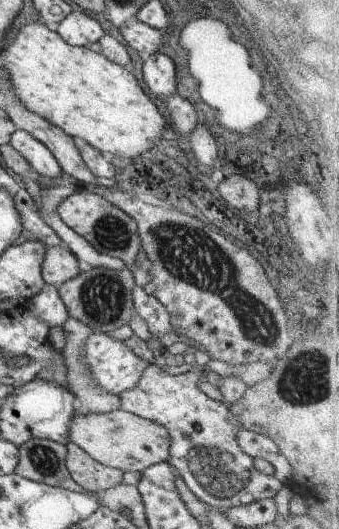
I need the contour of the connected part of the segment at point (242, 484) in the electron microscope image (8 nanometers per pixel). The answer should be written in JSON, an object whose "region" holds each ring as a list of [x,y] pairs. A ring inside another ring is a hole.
{"region":[[[149,364],[139,386],[119,395],[121,409],[157,422],[169,432],[168,464],[174,466],[189,490],[207,506],[228,513],[228,509],[275,497],[283,482],[274,475],[256,472],[254,460],[243,454],[237,444],[237,434],[243,429],[241,422],[223,401],[211,400],[199,390],[202,375],[203,369],[199,366],[176,370]]]}

